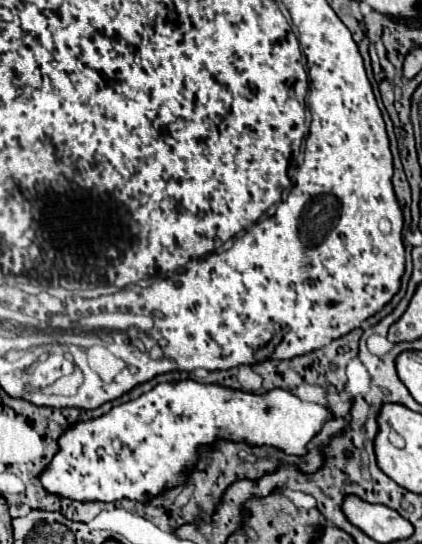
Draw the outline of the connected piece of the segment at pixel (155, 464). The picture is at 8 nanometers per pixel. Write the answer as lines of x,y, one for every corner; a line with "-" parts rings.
195,381
161,383
153,391
115,405
109,413
77,423
59,437
59,453
49,467
39,475
39,483
61,497
77,501
119,501
123,497
147,503
167,487
175,487
187,481
187,475
195,467
199,445
211,445
217,439
245,439
249,445
275,445
289,455
303,455
307,441
331,419
331,411
317,403
305,403
297,395
283,389
273,389
265,395
253,395
233,391
217,385
201,385

